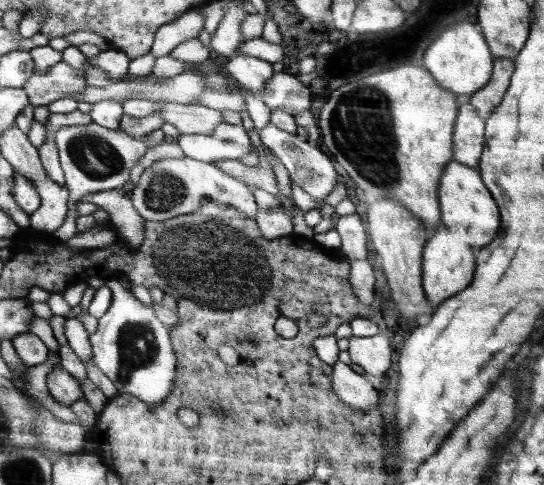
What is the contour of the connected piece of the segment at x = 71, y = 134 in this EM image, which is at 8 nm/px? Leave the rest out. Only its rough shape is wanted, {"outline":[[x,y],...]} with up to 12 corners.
{"outline":[[96,123],[64,127],[56,147],[72,212],[117,190],[146,137]]}

